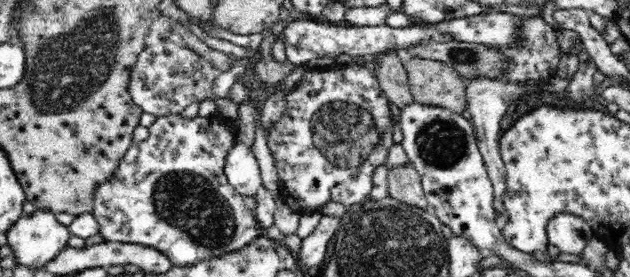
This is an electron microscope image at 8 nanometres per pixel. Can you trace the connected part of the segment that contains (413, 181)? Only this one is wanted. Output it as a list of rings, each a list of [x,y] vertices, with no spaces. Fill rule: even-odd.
[[[396,166],[388,171],[389,196],[396,201],[423,210],[428,209],[420,174],[411,166]]]

